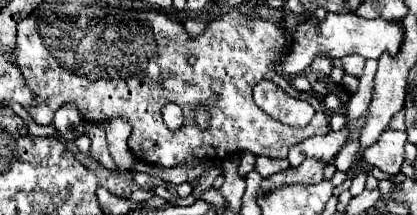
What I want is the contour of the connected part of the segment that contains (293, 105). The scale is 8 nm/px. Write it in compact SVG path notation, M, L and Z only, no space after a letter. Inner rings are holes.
M258 81L256 83L254 103L270 117L274 117L286 125L292 125L292 127L308 125L308 121L314 115L314 109L308 101L290 97L280 87L276 87L272 81Z

